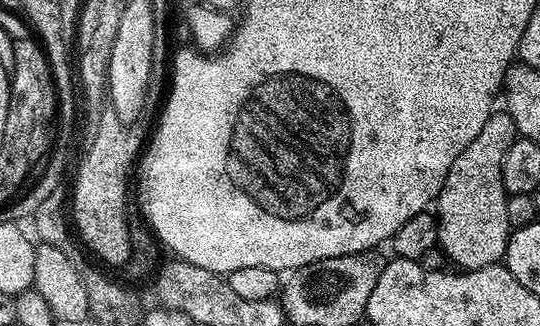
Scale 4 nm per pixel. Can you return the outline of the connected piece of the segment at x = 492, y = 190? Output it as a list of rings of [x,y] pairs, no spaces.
[[[495,111],[489,119],[485,119],[485,127],[481,127],[477,139],[457,155],[453,167],[449,167],[449,175],[445,179],[443,189],[438,195],[437,220],[439,223],[438,248],[443,250],[446,260],[460,270],[480,269],[502,262],[507,256],[507,244],[511,238],[513,227],[509,223],[507,214],[507,198],[509,196],[503,182],[503,164],[505,163],[505,151],[513,147],[517,139],[515,124],[506,111]]]

